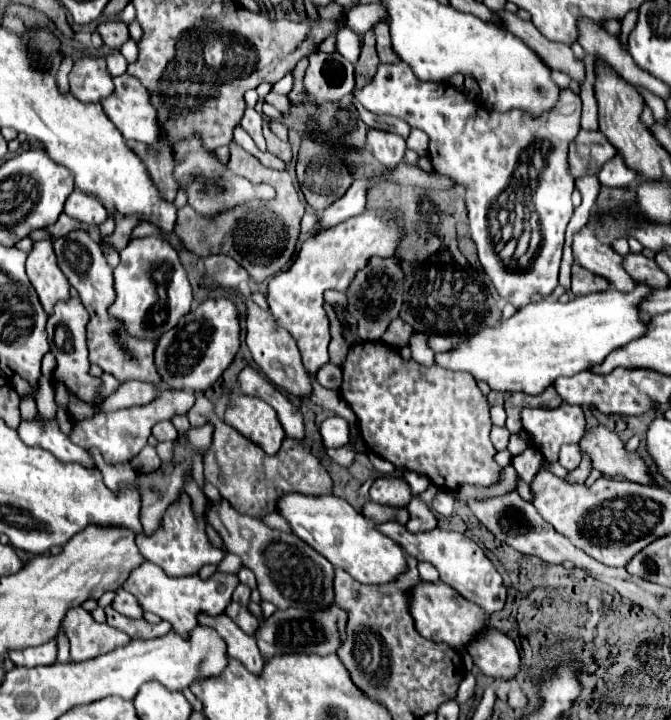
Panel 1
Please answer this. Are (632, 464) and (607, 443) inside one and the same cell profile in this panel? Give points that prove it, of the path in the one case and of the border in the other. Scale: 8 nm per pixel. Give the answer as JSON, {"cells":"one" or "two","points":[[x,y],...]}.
{"cells":"one","points":[[617,458]]}

